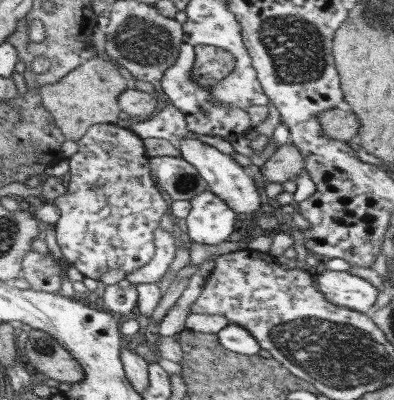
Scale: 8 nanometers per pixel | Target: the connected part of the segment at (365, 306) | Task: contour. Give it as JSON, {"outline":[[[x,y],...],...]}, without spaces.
{"outline":[[[321,267],[312,268],[316,290],[326,302],[348,310],[371,313],[377,289],[367,280],[350,273],[331,271]]]}

